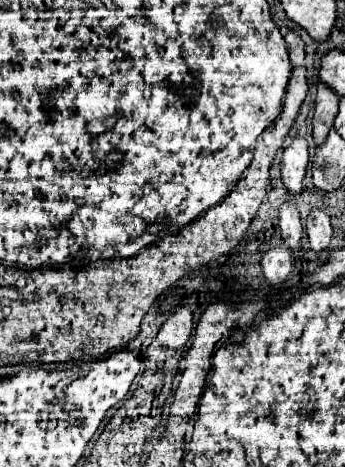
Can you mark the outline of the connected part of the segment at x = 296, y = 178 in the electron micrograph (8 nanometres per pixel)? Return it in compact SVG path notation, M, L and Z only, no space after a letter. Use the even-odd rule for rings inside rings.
M293 136L291 144L283 152L281 160L281 174L283 174L283 184L291 192L301 192L305 170L309 162L309 152L307 152L307 140L305 136Z

